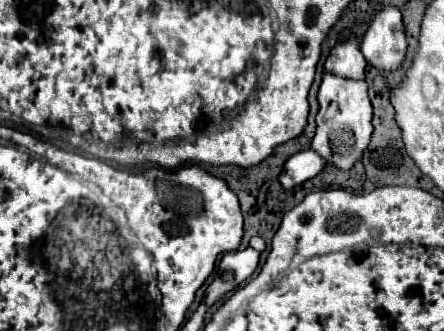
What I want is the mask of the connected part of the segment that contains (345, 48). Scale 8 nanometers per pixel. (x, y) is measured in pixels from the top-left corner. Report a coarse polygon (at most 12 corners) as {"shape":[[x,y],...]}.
{"shape":[[355,36],[339,40],[325,70],[365,78],[365,58]]}

